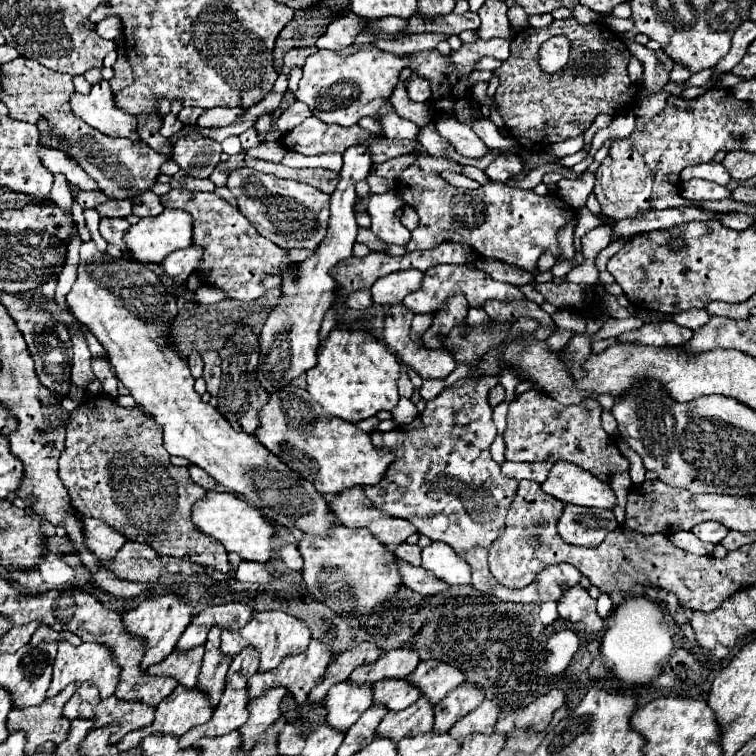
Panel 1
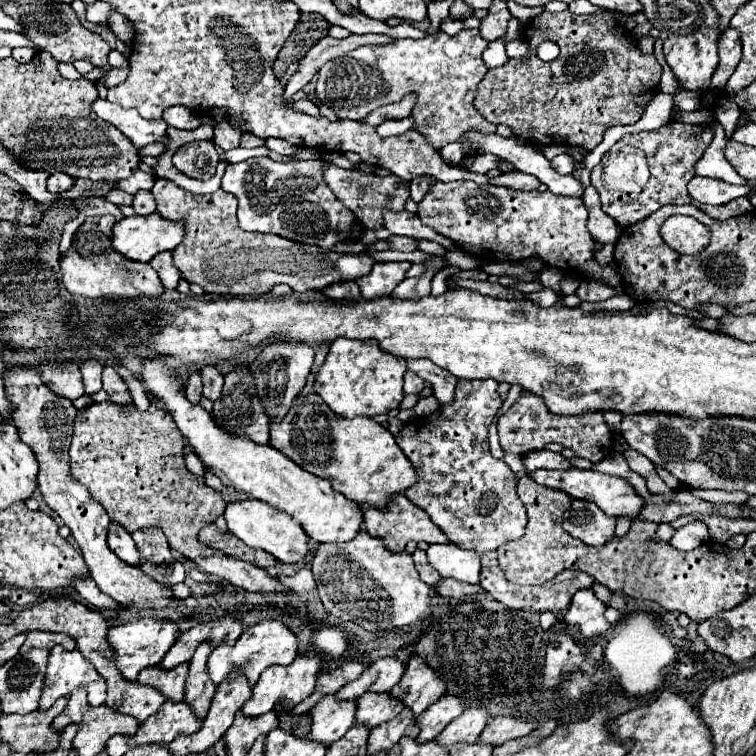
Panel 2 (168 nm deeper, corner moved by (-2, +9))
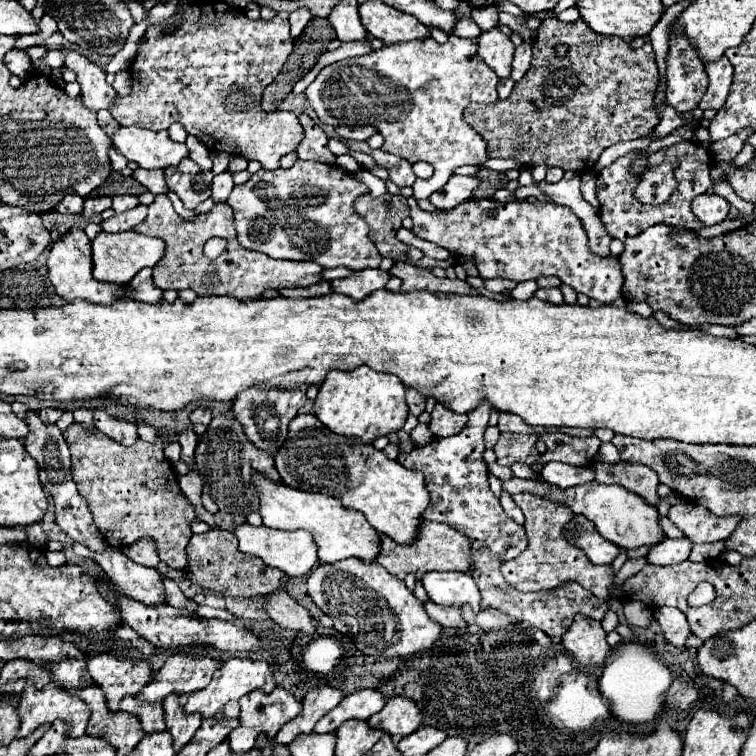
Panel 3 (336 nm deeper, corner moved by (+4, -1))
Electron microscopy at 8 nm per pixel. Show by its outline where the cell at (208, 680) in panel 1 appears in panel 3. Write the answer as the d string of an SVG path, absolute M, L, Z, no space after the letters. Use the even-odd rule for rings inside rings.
M170 693L164 699L164 719L166 719L168 731L174 737L176 751L180 751L194 737L194 733L202 721L202 717L198 713L186 713L184 711L178 693Z

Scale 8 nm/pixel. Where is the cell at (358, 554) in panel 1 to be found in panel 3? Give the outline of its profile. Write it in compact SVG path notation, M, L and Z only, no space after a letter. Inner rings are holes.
M358 557L338 563L320 563L308 577L312 601L334 621L334 629L356 639L356 647L374 657L412 657L430 649L442 633L418 597L402 579L390 575L376 561L366 563Z

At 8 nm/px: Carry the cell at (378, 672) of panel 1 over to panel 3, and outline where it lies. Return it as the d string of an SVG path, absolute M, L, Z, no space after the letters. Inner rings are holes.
M360 689L346 695L338 707L326 713L314 727L314 733L336 731L346 719L370 719L386 703L386 697L380 689Z

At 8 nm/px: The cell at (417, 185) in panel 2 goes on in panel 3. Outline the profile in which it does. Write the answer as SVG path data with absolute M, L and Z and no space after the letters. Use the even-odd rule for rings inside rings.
M452 175L450 181L436 193L430 195L430 203L436 209L452 209L464 199L472 197L472 191L480 185L480 177L464 177L464 175Z

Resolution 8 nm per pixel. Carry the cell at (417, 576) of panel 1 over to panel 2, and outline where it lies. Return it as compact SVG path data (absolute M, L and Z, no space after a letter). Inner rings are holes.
M442 579L438 585L438 593L442 597L452 597L456 601L462 601L468 595L486 595L486 591L480 585L468 585L468 583L460 583L456 579Z

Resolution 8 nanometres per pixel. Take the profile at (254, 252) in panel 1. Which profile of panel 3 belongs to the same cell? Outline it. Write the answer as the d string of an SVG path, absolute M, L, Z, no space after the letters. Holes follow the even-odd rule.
M156 195L148 205L148 217L134 227L134 231L142 235L160 237L166 243L164 257L154 265L154 283L160 289L192 289L200 297L218 297L228 295L240 301L260 299L266 289L282 289L282 287L306 287L322 281L322 267L314 261L282 261L272 259L268 255L248 251L236 241L234 231L234 212L228 203L214 205L208 213L200 213L194 219L182 219L170 199L166 195ZM210 237L226 237L228 245L218 259L208 259L202 253L204 243Z

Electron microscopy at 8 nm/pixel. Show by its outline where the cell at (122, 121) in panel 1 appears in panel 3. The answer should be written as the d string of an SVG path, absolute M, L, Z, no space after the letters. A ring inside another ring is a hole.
M120 125L112 133L114 147L144 169L166 169L178 165L190 151L184 143L174 143L166 131L150 131L140 127Z

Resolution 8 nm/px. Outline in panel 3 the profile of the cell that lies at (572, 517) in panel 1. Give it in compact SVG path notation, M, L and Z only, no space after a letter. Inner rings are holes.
M574 515L574 519L564 525L562 533L564 533L564 539L568 543L576 545L578 549L582 549L584 555L594 565L612 563L614 557L618 555L618 547L614 543L610 543L608 539L604 539L596 531L594 523L590 519L586 519L584 515Z

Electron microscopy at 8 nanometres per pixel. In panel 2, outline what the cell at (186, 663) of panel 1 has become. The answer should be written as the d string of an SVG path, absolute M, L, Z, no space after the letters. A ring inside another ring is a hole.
M188 663L178 665L176 669L170 671L164 671L160 667L148 667L138 675L138 681L142 685L158 689L168 701L182 701L186 677L188 677Z

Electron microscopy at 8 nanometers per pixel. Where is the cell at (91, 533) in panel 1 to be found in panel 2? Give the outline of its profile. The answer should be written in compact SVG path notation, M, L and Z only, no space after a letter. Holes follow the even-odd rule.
M110 523L108 531L108 547L128 565L140 567L140 551L136 549L136 543L130 533L126 533L120 525Z

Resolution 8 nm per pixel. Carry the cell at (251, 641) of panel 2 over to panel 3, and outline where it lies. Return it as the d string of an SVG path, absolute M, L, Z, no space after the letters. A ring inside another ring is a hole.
M230 657L228 661L222 663L222 667L214 673L212 681L208 683L208 687L194 691L186 697L184 703L184 711L188 713L200 713L202 717L238 717L240 713L240 705L238 699L254 689L262 689L266 693L270 693L276 687L276 679L274 679L274 669L270 663L266 661L252 661L252 659L240 659L240 657Z

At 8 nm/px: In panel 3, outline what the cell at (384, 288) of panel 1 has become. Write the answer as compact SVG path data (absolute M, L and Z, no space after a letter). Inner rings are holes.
M362 269L362 271L356 271L350 277L334 279L330 283L332 283L332 287L334 287L336 293L348 295L354 301L362 301L368 295L372 295L374 291L384 289L386 283L388 283L388 279L390 279L388 271L382 271L382 269Z

